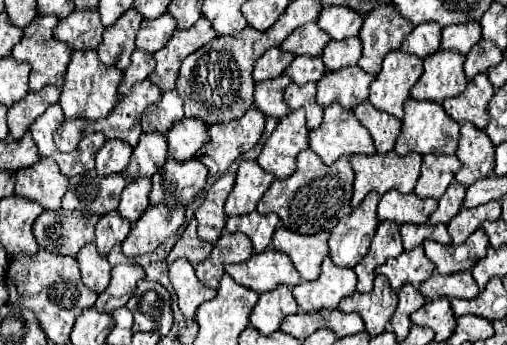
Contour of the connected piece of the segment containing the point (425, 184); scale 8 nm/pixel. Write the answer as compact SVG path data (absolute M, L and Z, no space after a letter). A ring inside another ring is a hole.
M426 154L422 158L422 172L416 182L414 194L420 198L440 198L448 184L454 178L454 172L460 168L460 160L456 156L438 156L438 154Z

